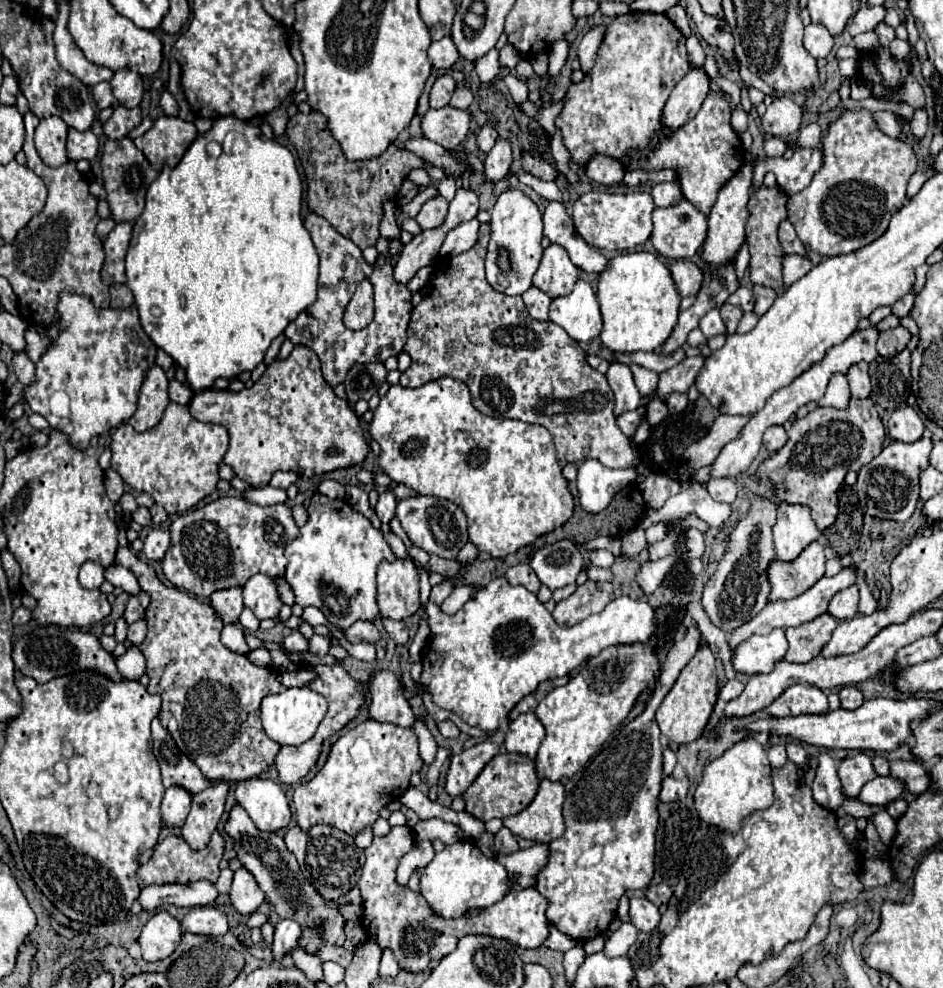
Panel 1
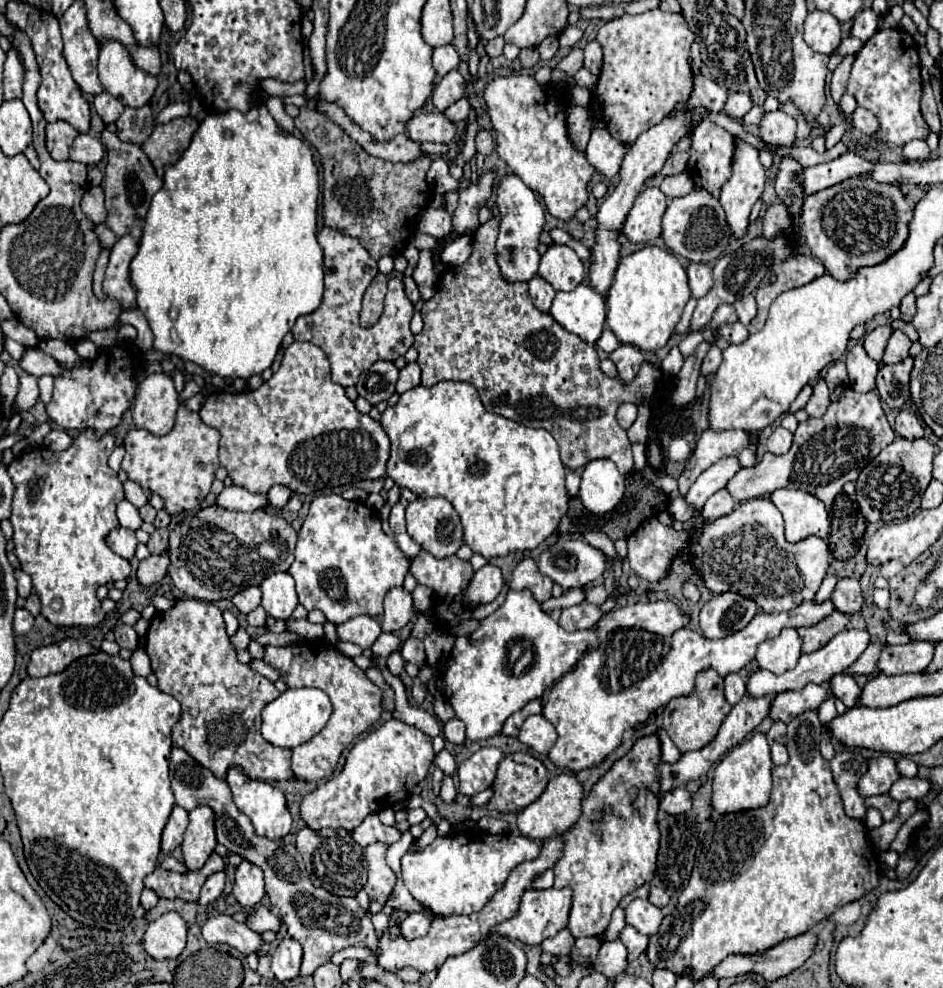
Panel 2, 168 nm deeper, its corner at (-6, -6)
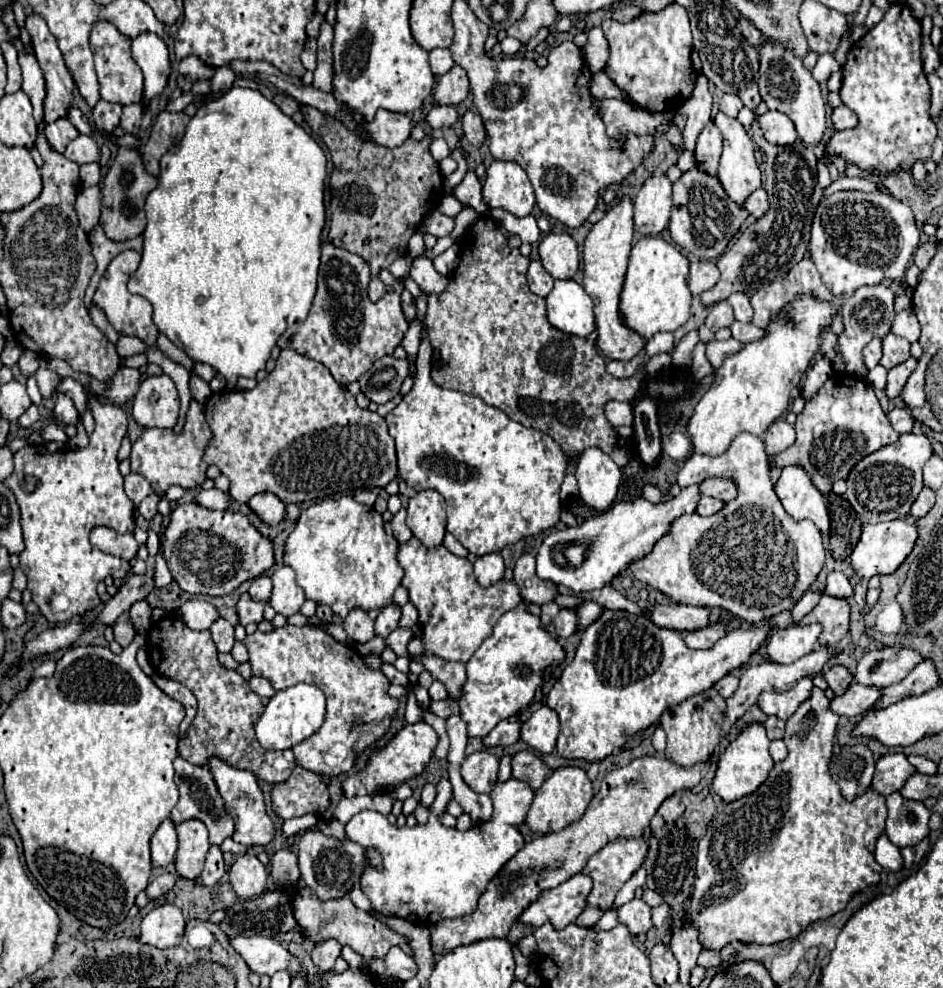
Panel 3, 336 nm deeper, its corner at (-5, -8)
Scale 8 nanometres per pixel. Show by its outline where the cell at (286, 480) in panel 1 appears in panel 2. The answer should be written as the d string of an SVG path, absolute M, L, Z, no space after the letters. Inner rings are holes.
M271 486L269 492L267 492L267 502L271 508L283 508L287 504L291 496L291 490L289 488L283 488L283 486Z

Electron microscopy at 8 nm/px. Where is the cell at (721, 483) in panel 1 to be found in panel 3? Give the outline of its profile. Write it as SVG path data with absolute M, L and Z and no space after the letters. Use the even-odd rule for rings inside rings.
M702 496L700 502L698 502L696 512L698 512L700 516L712 516L712 514L716 514L718 510L722 510L722 506L726 506L722 500L710 498L710 496Z

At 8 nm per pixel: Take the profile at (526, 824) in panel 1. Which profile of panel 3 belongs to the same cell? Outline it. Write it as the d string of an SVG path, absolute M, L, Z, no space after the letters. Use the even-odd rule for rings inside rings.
M558 768L536 792L534 802L526 816L526 826L536 834L550 834L564 830L566 826L570 826L570 822L578 822L578 818L582 818L590 800L592 800L592 784L586 772L580 768Z

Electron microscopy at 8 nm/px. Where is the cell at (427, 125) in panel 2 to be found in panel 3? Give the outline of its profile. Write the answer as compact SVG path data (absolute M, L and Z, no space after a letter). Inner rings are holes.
M378 110L374 122L366 124L364 128L370 134L370 140L380 144L380 146L402 146L402 142L406 142L406 138L410 138L412 130L414 130L416 122L412 118L408 118L406 114L396 114L396 112L388 112L388 110Z

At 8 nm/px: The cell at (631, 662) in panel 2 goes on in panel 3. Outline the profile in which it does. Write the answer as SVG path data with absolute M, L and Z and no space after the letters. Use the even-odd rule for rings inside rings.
M604 610L602 616L582 634L574 660L564 668L562 676L556 680L546 698L546 706L550 706L560 718L556 754L568 760L586 762L608 758L614 750L622 748L630 736L646 730L650 724L656 724L668 706L680 704L686 698L712 688L714 682L724 678L728 672L746 664L748 658L766 642L772 628L774 624L752 624L746 630L740 626L730 630L710 650L690 650L684 644L682 632L656 628L646 616L634 616L620 610Z

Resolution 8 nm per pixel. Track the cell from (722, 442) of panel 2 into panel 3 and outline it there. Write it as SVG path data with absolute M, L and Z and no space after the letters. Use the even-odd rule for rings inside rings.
M742 432L732 440L730 448L718 456L692 454L680 468L676 482L681 488L685 488L692 486L692 482L702 482L702 478L712 478L712 476L732 478L738 484L738 498L730 500L724 510L708 518L702 518L700 514L684 514L682 518L678 518L670 526L668 534L662 536L652 546L650 554L630 564L634 578L648 584L650 588L664 592L678 604L718 606L748 624L758 624L784 610L792 610L794 604L810 588L810 584L818 578L824 566L824 544L820 531L810 520L794 522L782 508L774 492L774 486L770 482L768 454L764 450L764 440L760 436ZM686 554L702 556L702 558L684 560Z

